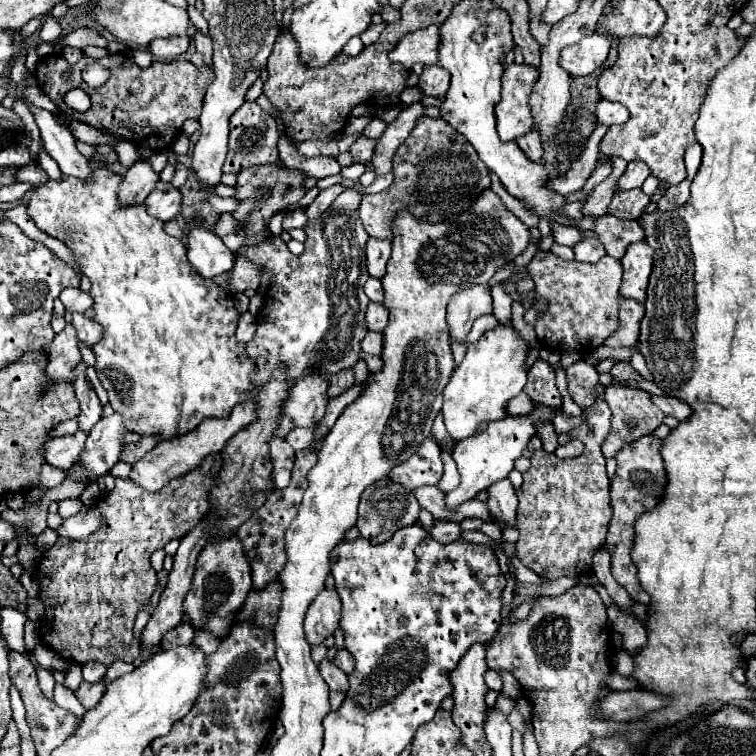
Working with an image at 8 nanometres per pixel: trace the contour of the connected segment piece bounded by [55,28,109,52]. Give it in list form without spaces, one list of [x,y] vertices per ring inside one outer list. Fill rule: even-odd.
[[[81,28],[71,34],[67,34],[63,40],[55,42],[55,50],[61,52],[61,46],[73,46],[73,48],[85,48],[85,46],[107,46],[107,38],[103,38],[99,32],[91,28]]]

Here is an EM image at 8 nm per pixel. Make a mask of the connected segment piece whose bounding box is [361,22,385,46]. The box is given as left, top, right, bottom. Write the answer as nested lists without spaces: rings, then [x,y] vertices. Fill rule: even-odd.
[[[381,22],[381,24],[371,24],[371,26],[361,34],[361,42],[363,42],[363,46],[373,44],[373,42],[379,38],[379,34],[383,32],[383,28],[385,28],[383,22]]]

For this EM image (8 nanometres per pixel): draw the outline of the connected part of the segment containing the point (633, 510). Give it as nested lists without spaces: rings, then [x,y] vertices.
[[[643,436],[627,446],[623,446],[617,454],[617,472],[611,480],[611,522],[607,530],[607,540],[605,540],[605,550],[611,554],[611,574],[615,580],[631,594],[633,600],[641,604],[649,604],[649,594],[641,588],[639,578],[637,578],[637,568],[631,562],[631,544],[633,544],[633,524],[635,518],[641,516],[643,512],[649,512],[651,508],[657,506],[665,492],[665,468],[663,468],[663,458],[659,454],[661,450],[661,440],[655,436]]]

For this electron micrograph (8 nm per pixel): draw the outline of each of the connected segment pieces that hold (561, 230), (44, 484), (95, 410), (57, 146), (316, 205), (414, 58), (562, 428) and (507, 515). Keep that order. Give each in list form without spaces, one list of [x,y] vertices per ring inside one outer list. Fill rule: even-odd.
[[[551,224],[553,232],[555,232],[555,238],[559,244],[569,244],[571,240],[571,246],[579,240],[583,240],[583,234],[577,230],[577,228],[569,228],[569,226],[559,226],[559,224]]]
[[[45,464],[43,470],[41,470],[41,474],[39,474],[37,484],[33,484],[31,488],[27,488],[27,492],[31,492],[33,488],[43,488],[43,490],[55,488],[55,486],[59,486],[63,482],[63,478],[65,478],[65,474],[63,474],[61,468],[51,468],[49,464]]]
[[[83,362],[75,368],[77,380],[73,382],[73,388],[75,388],[75,396],[77,396],[79,404],[81,404],[81,414],[77,416],[79,430],[87,434],[101,420],[101,404],[99,404],[99,398],[97,398],[95,390],[87,382],[85,368],[87,368],[87,364],[83,364]]]
[[[29,104],[29,108],[37,120],[41,138],[45,142],[45,150],[59,164],[61,172],[65,176],[73,176],[73,178],[87,182],[93,176],[93,170],[89,166],[89,160],[77,152],[75,138],[71,136],[69,128],[61,126],[51,112],[35,108],[31,104]]]
[[[335,184],[335,186],[327,188],[327,190],[321,190],[319,196],[317,196],[317,198],[311,202],[311,206],[307,208],[307,218],[311,218],[311,220],[313,220],[313,218],[319,218],[343,190],[345,190],[345,188],[343,188],[341,184]]]
[[[429,26],[423,30],[409,32],[403,36],[397,46],[389,52],[391,62],[403,64],[403,68],[411,70],[413,64],[437,64],[439,54],[439,26]]]
[[[557,410],[557,414],[555,414],[555,418],[553,418],[553,426],[555,426],[555,432],[557,432],[557,434],[569,432],[571,428],[579,426],[581,422],[583,422],[583,414],[577,416],[577,418],[567,418],[567,416],[565,416],[563,412],[559,412],[559,410]]]
[[[499,480],[499,484],[493,484],[491,490],[487,490],[487,506],[491,514],[499,520],[505,522],[507,526],[515,526],[515,516],[517,516],[517,496],[511,480]]]

